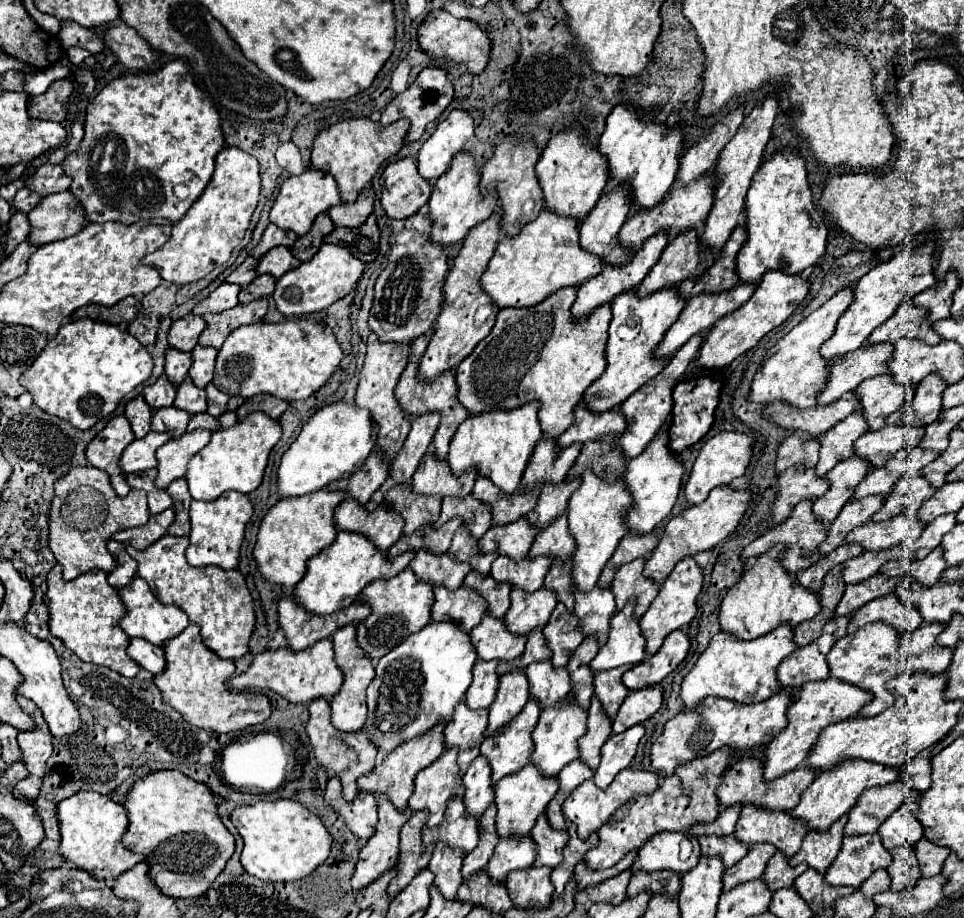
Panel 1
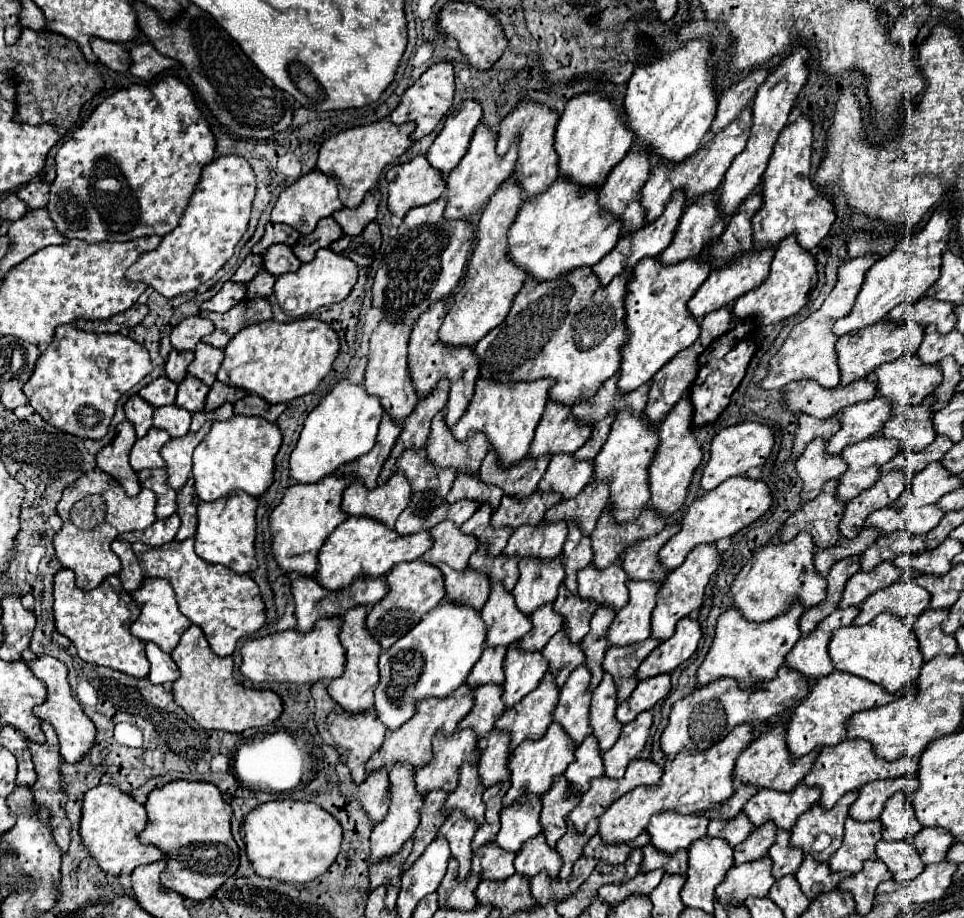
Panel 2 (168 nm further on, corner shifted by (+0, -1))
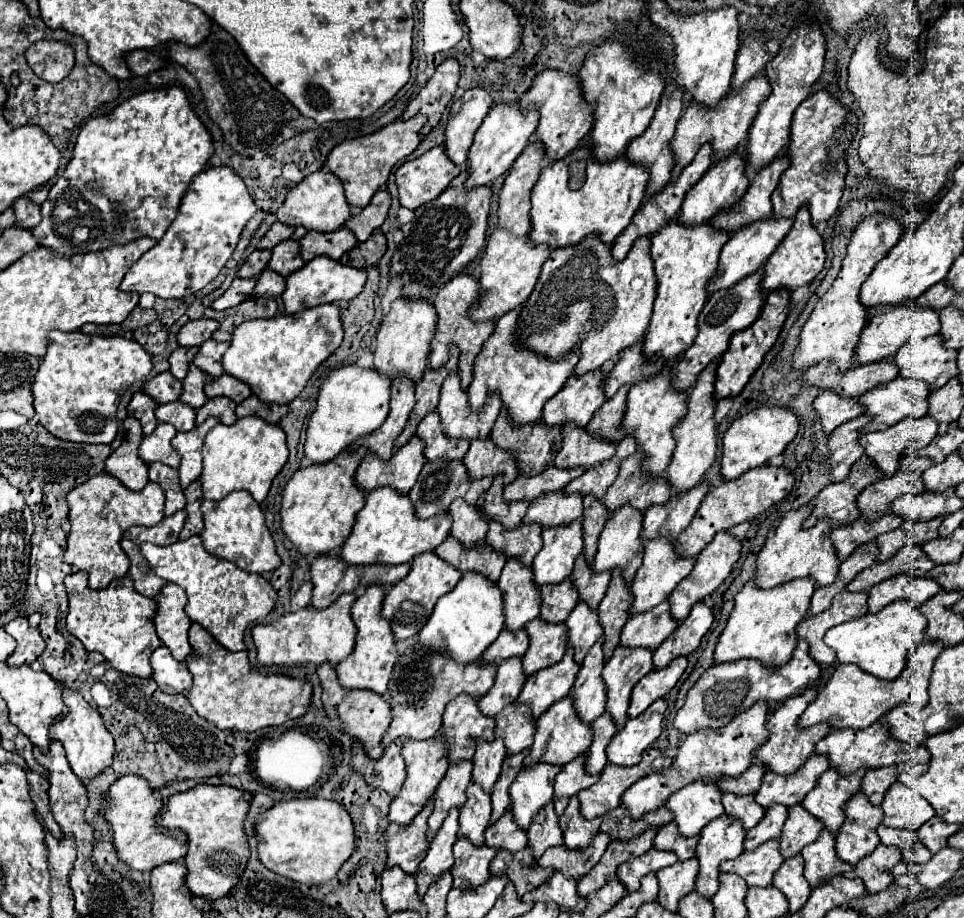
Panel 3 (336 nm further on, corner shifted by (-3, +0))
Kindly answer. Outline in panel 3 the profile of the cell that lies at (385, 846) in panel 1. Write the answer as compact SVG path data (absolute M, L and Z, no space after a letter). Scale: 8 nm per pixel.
M438 734L434 738L428 740L406 740L404 748L402 748L402 758L406 762L406 770L408 776L400 788L400 794L392 800L390 804L390 822L396 822L400 826L406 826L412 822L412 818L424 808L424 804L430 800L430 796L434 796L436 786L440 784L440 780L444 778L446 770L448 770L448 760L446 760L446 752L448 752L448 744L446 744L446 736Z

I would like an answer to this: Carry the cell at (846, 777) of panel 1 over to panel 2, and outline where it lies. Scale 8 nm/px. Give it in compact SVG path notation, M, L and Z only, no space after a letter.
M841 741L837 747L821 749L817 763L813 765L813 771L809 771L809 775L805 775L803 785L819 787L821 789L819 807L831 809L845 793L857 791L865 783L911 775L915 769L915 763L917 763L917 759L897 759L897 763L885 763L883 759L877 759L877 755L873 755L873 749L865 741Z

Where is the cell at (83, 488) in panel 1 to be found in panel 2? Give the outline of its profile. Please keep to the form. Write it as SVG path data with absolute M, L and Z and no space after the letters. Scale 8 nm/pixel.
M93 469L83 473L81 479L65 487L57 505L57 515L63 519L63 527L55 533L53 547L55 557L65 569L75 573L75 583L81 589L93 589L101 579L119 573L121 561L111 551L111 543L117 535L127 531L141 531L155 523L155 493L141 489L137 497L127 497L123 487L111 475Z

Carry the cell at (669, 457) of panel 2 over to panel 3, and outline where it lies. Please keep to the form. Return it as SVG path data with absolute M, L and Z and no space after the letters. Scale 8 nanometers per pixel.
M716 358L700 376L698 382L692 386L688 396L688 412L682 418L682 422L674 428L674 440L676 450L672 454L672 462L666 470L666 478L672 484L674 492L686 492L692 486L696 486L702 478L702 474L714 464L716 452L718 452L718 436L716 436L716 422L714 422L714 410L716 410L716 398L714 398L714 382L716 382L716 368L720 358Z

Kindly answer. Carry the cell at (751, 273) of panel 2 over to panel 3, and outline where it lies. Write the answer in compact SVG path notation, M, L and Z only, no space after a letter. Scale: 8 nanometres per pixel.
M766 218L766 220L760 220L760 222L752 222L752 224L744 226L744 230L738 230L736 234L732 234L730 240L722 248L720 270L718 270L716 278L710 282L708 290L714 292L714 290L720 290L720 288L728 288L734 282L746 278L748 274L760 270L764 266L764 262L768 260L768 256L776 250L776 246L790 232L792 224L794 224L794 218Z

